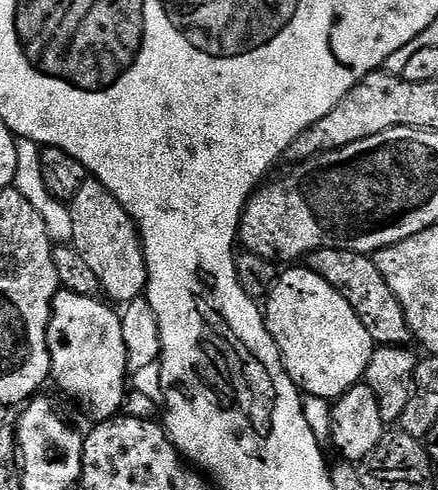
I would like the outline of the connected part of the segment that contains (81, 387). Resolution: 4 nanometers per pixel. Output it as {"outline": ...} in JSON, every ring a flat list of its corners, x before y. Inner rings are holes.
{"outline":[[60,290,51,304,47,345,53,384,55,380,56,386,69,399,76,400,95,422,120,415,122,408,119,407,127,396,127,388,129,392,125,334,121,334,120,313,114,310,102,299,66,290]]}

